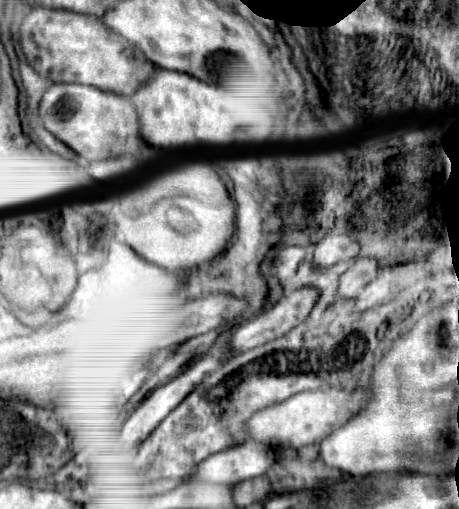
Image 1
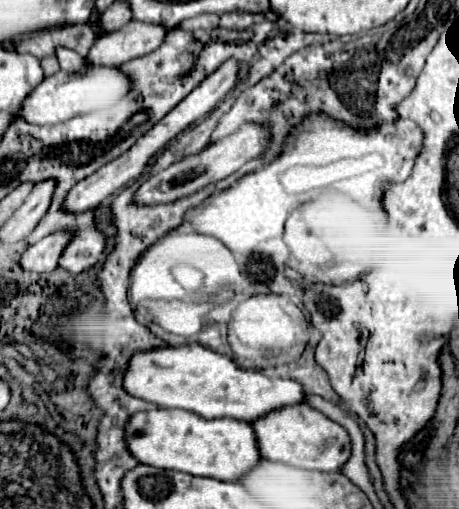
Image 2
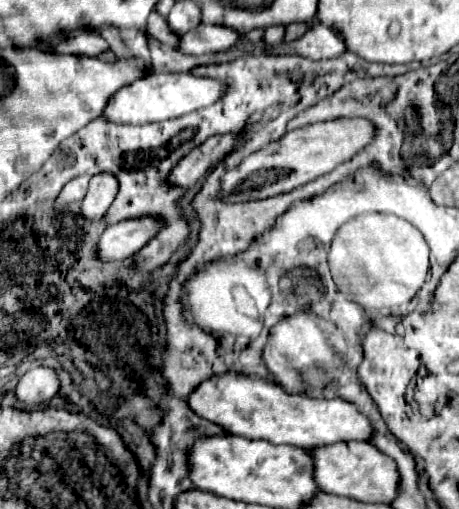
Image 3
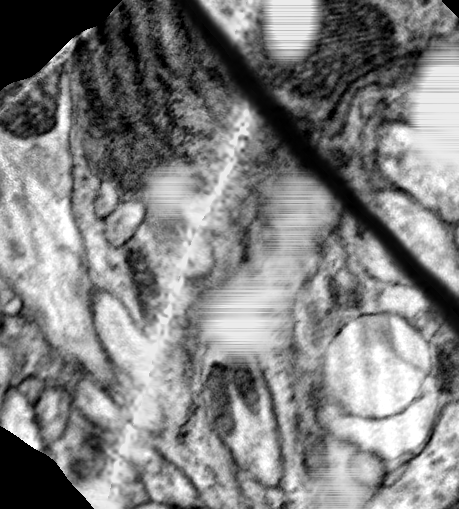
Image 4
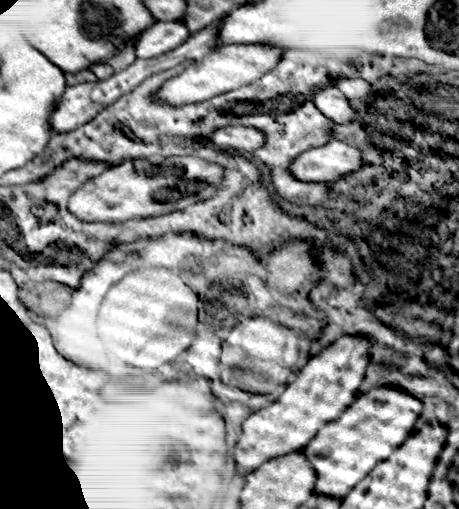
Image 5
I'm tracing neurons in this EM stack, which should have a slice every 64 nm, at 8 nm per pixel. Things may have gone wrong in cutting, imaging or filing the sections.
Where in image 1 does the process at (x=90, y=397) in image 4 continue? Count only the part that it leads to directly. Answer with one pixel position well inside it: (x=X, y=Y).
(x=225, y=467)

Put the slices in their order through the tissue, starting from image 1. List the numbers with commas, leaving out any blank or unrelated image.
1, 2, 3, 5, 4

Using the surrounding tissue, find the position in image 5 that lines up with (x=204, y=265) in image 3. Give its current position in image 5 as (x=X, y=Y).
(x=296, y=225)

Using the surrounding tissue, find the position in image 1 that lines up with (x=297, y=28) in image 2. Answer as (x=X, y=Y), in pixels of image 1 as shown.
(x=59, y=489)

